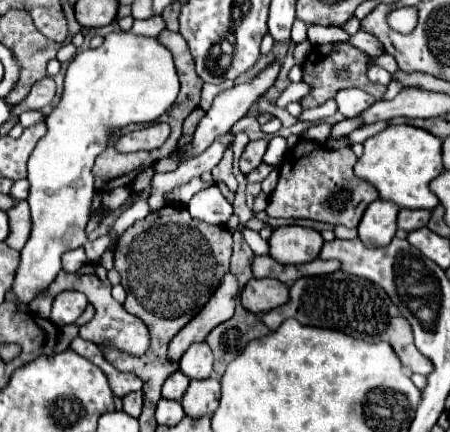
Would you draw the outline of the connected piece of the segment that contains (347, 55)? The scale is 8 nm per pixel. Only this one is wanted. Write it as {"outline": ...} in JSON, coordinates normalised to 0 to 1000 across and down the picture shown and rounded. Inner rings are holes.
{"outline":[[[731,100],[731,104],[700,104],[691,113],[691,123],[682,127],[678,146],[673,146],[673,188],[682,188],[696,211],[669,229],[669,243],[673,252],[687,252],[687,248],[709,248],[718,243],[727,229],[740,229],[749,220],[749,211],[758,206],[776,206],[776,201],[793,201],[793,206],[807,206],[811,215],[829,220],[833,229],[851,229],[856,220],[856,201],[842,197],[842,192],[820,192],[816,183],[816,141],[820,141],[820,127],[811,127],[807,118],[780,109],[776,100]],[[753,164],[767,164],[771,178],[753,183],[749,169]]]}

